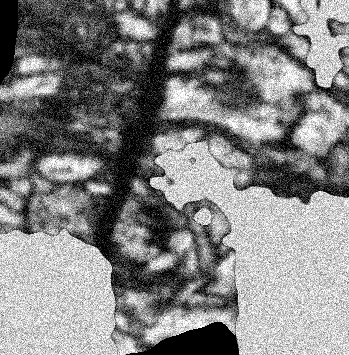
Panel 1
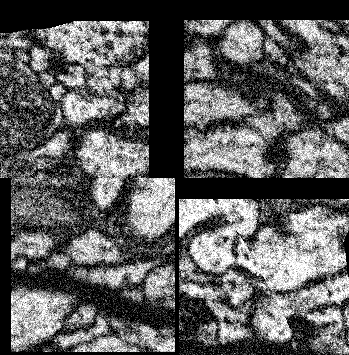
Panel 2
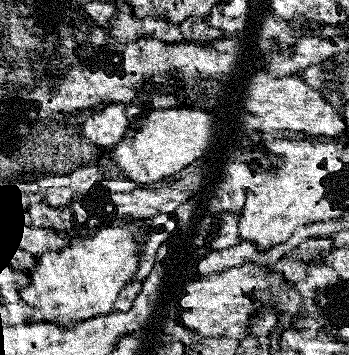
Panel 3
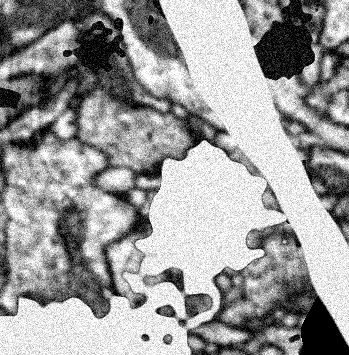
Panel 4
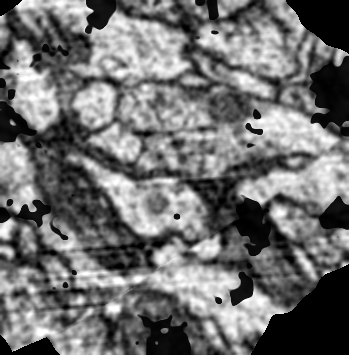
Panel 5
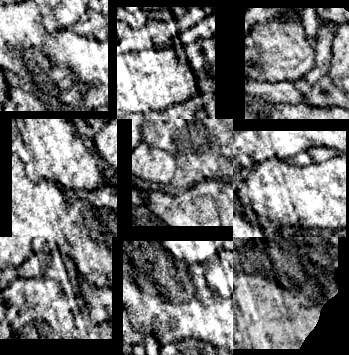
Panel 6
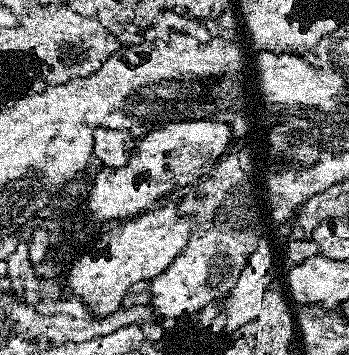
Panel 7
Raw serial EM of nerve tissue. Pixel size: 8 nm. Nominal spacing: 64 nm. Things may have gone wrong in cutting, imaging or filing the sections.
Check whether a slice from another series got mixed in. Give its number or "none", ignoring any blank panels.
4

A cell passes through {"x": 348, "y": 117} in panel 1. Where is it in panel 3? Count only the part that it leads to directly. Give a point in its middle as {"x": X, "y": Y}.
{"x": 270, "y": 104}

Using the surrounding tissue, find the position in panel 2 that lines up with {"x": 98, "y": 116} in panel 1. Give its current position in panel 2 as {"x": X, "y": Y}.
{"x": 75, "y": 179}

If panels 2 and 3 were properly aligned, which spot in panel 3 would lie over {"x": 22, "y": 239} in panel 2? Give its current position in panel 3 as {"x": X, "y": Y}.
{"x": 22, "y": 174}

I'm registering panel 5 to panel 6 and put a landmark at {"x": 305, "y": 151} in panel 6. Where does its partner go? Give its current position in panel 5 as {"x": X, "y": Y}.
{"x": 291, "y": 151}

